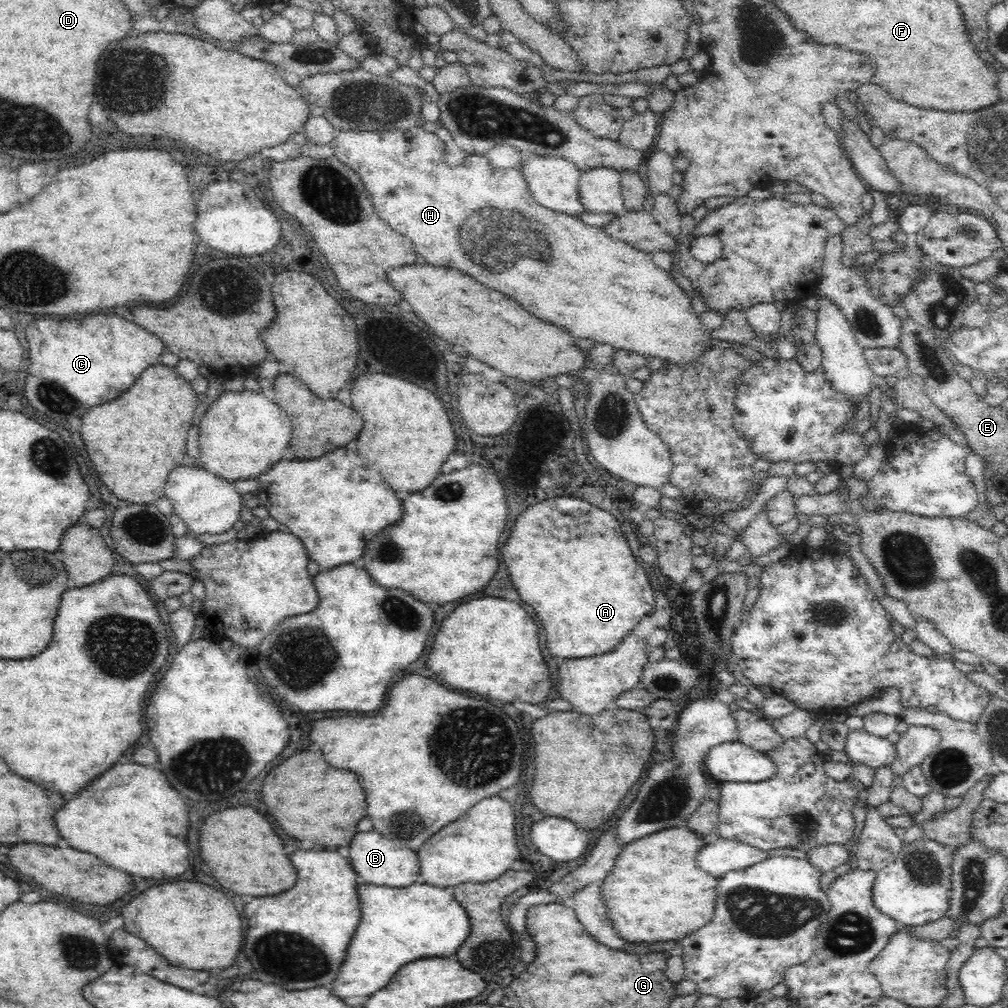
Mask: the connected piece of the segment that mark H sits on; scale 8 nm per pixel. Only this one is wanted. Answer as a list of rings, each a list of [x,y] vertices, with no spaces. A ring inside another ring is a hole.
[[[417,125],[406,130],[337,130],[329,146],[342,164],[349,166],[358,174],[364,188],[371,196],[376,214],[388,226],[392,227],[392,230],[395,230],[398,234],[403,234],[412,241],[414,250],[420,256],[422,262],[432,264],[432,266],[446,266],[446,268],[462,270],[462,272],[470,274],[470,277],[474,276],[478,282],[482,282],[482,284],[486,284],[486,286],[490,286],[498,292],[508,294],[510,298],[514,298],[520,306],[524,306],[528,312],[532,312],[540,320],[552,322],[556,326],[564,326],[574,336],[578,336],[578,339],[585,338],[593,340],[595,343],[606,343],[615,350],[628,350],[645,357],[654,356],[664,362],[685,365],[695,361],[704,351],[712,348],[706,344],[707,341],[712,339],[710,332],[704,324],[700,323],[700,317],[696,316],[691,306],[691,298],[680,289],[680,286],[670,276],[669,272],[662,271],[655,266],[651,253],[642,252],[630,246],[627,242],[612,238],[604,229],[590,226],[578,217],[560,214],[543,207],[536,202],[536,199],[530,193],[528,183],[526,183],[526,179],[524,179],[524,175],[518,167],[502,166],[502,168],[496,168],[490,164],[486,154],[474,153],[470,153],[461,164],[450,166],[444,160],[446,144],[434,132],[428,132]]]

